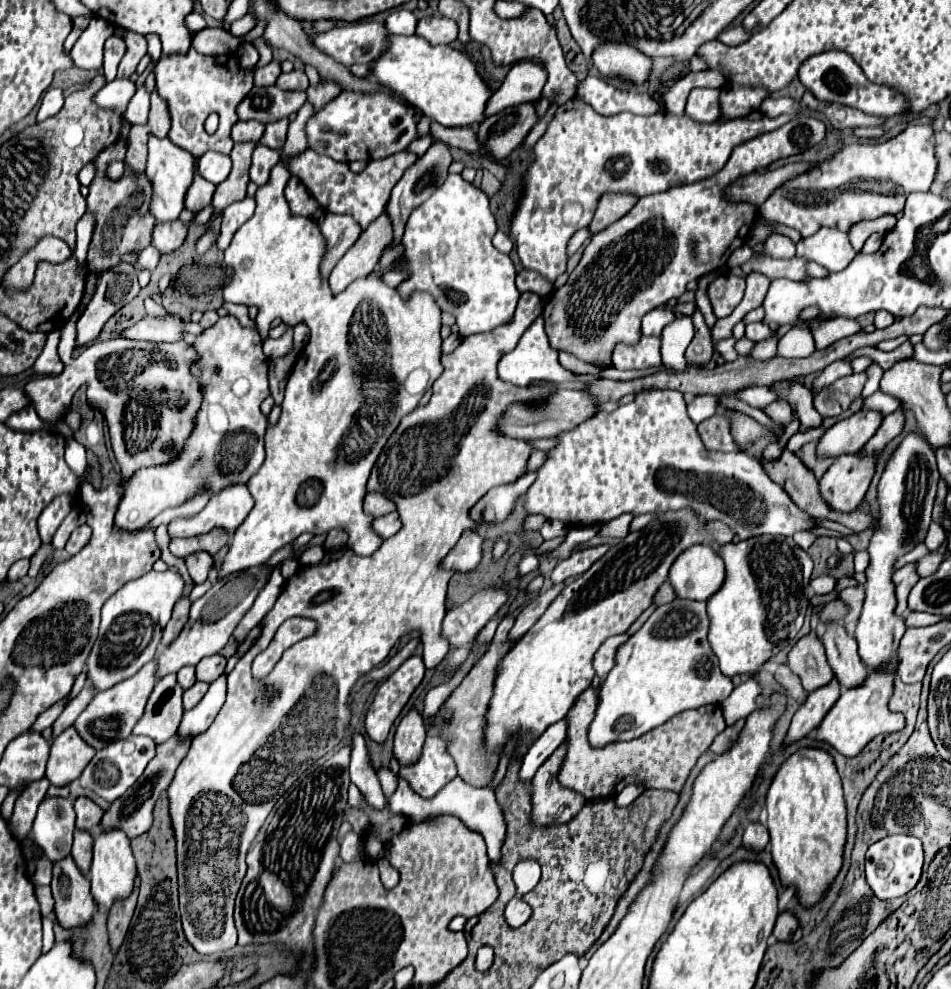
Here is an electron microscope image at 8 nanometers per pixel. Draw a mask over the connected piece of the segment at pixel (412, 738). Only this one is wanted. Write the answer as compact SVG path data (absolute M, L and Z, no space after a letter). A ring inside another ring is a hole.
M413 706L399 722L397 732L395 732L395 756L399 760L399 764L407 764L407 762L415 762L415 758L419 756L423 742L425 742L425 724L423 724L423 716L421 712Z

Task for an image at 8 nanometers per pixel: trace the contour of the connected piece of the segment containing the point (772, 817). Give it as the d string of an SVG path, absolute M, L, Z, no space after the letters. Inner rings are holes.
M799 748L777 770L767 792L771 854L785 886L795 884L801 904L813 906L841 868L847 836L845 800L835 760L823 748Z

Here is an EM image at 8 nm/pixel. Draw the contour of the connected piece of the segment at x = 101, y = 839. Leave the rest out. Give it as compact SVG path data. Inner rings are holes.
M101 826L91 830L93 836L93 864L91 864L91 892L97 904L103 904L105 908L111 908L111 904L117 898L125 898L129 896L131 888L133 888L133 880L137 874L135 868L135 858L131 852L131 842L127 838L127 834L119 828L113 830L103 830Z

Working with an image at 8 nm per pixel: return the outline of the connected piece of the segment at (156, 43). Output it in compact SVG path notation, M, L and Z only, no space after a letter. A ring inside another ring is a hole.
M145 34L145 40L149 44L149 54L151 54L153 62L159 60L159 56L161 56L161 40L159 40L159 36L157 34Z

